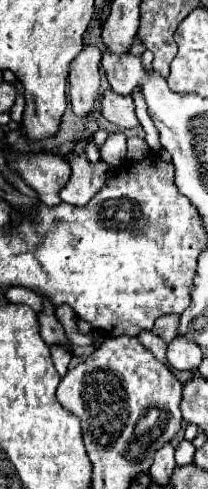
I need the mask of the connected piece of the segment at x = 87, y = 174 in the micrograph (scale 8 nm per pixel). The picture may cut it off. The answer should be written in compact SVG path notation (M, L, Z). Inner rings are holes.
M82 140L74 144L74 154L64 160L70 164L72 172L66 186L60 190L60 198L76 206L84 206L84 202L90 200L92 194L96 194L104 186L106 178L110 178L112 168L106 162L100 164L86 162Z

